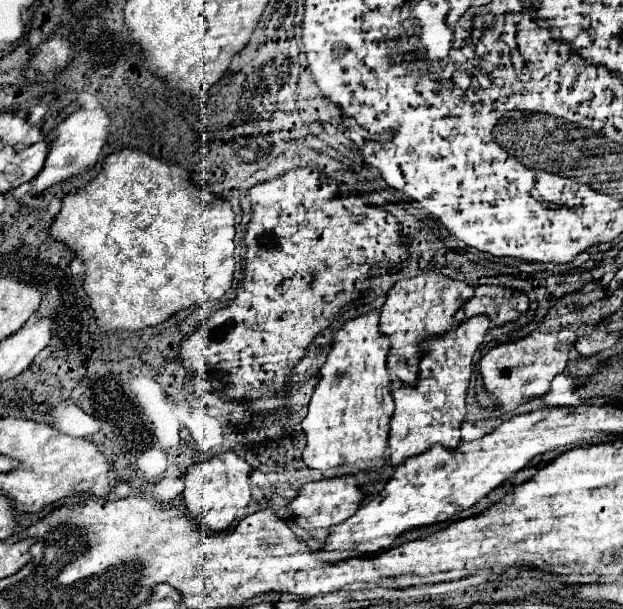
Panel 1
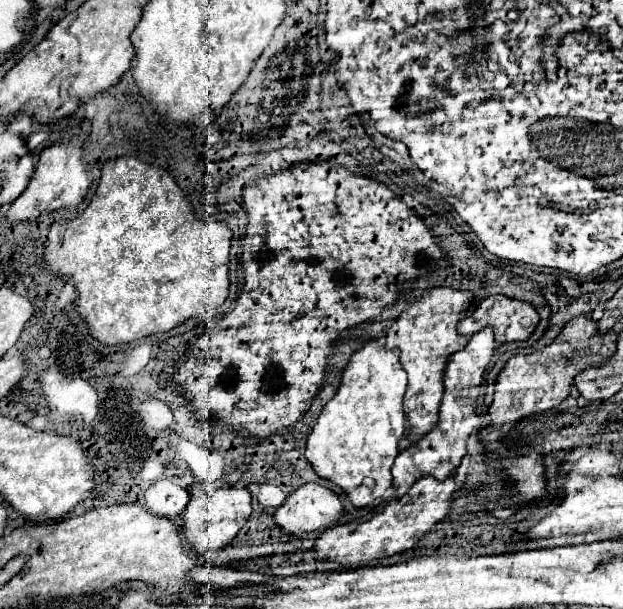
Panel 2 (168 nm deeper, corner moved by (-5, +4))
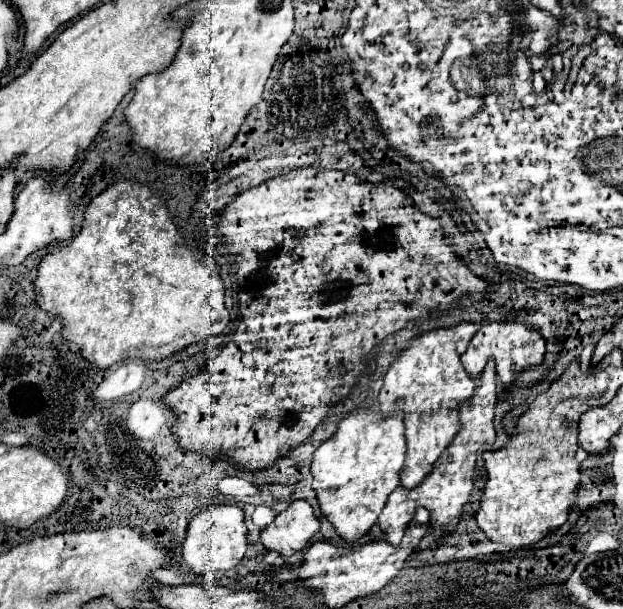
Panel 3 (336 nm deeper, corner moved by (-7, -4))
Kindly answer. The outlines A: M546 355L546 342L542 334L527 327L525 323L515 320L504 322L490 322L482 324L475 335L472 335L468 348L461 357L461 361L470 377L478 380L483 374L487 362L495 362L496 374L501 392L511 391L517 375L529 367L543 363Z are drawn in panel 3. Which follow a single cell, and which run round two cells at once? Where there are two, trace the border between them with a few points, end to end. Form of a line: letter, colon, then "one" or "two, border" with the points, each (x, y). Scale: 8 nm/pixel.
A: one

